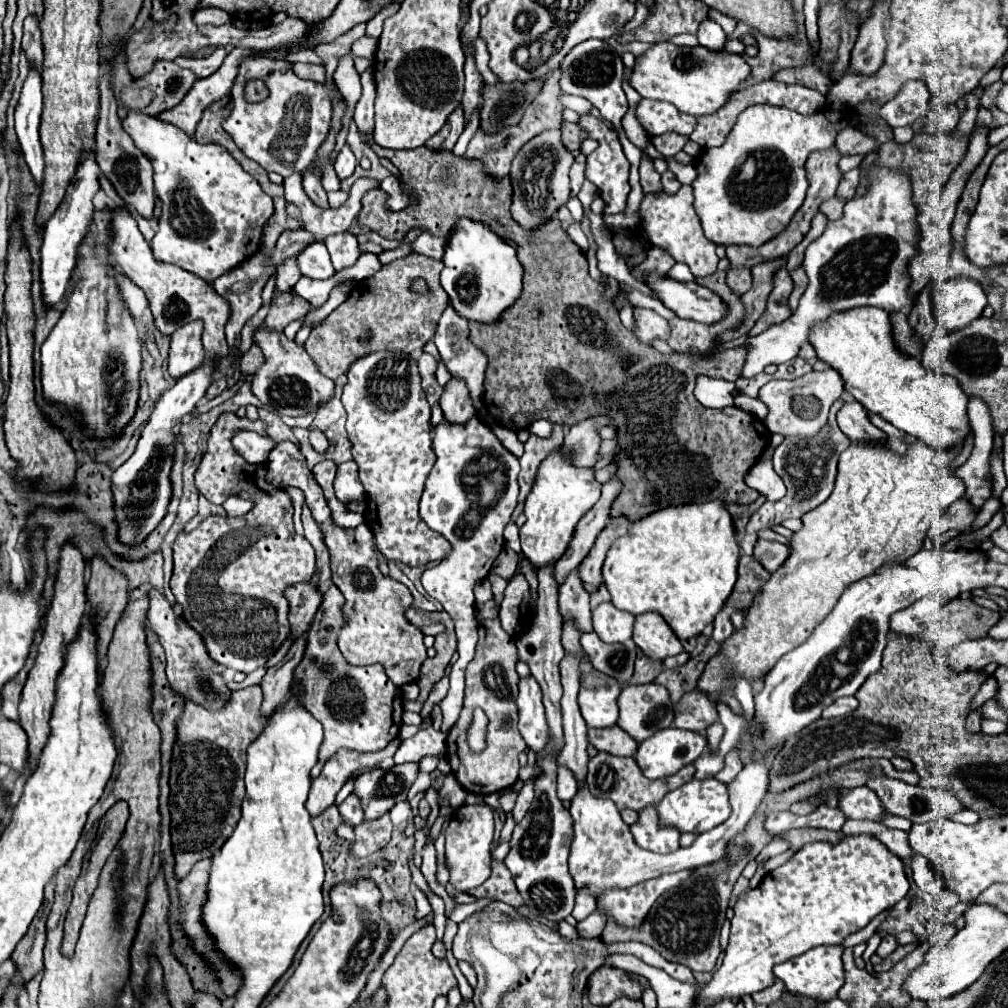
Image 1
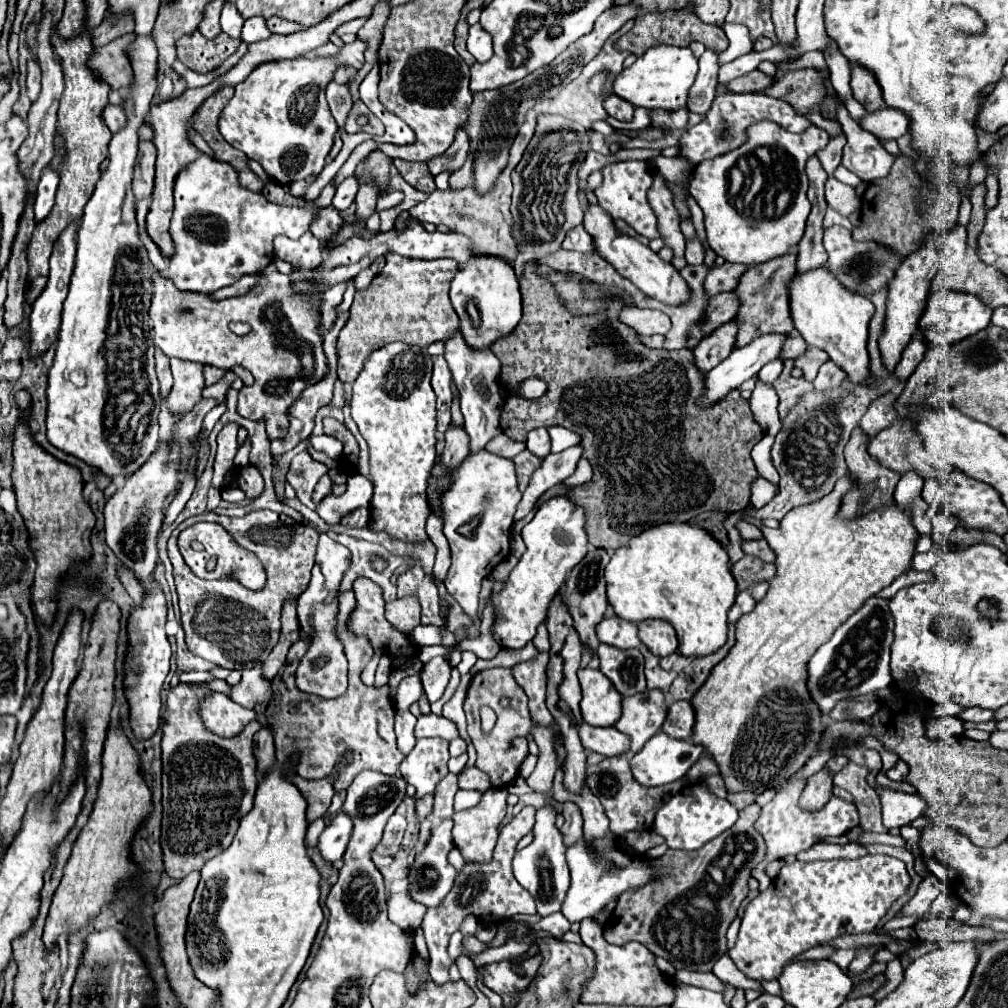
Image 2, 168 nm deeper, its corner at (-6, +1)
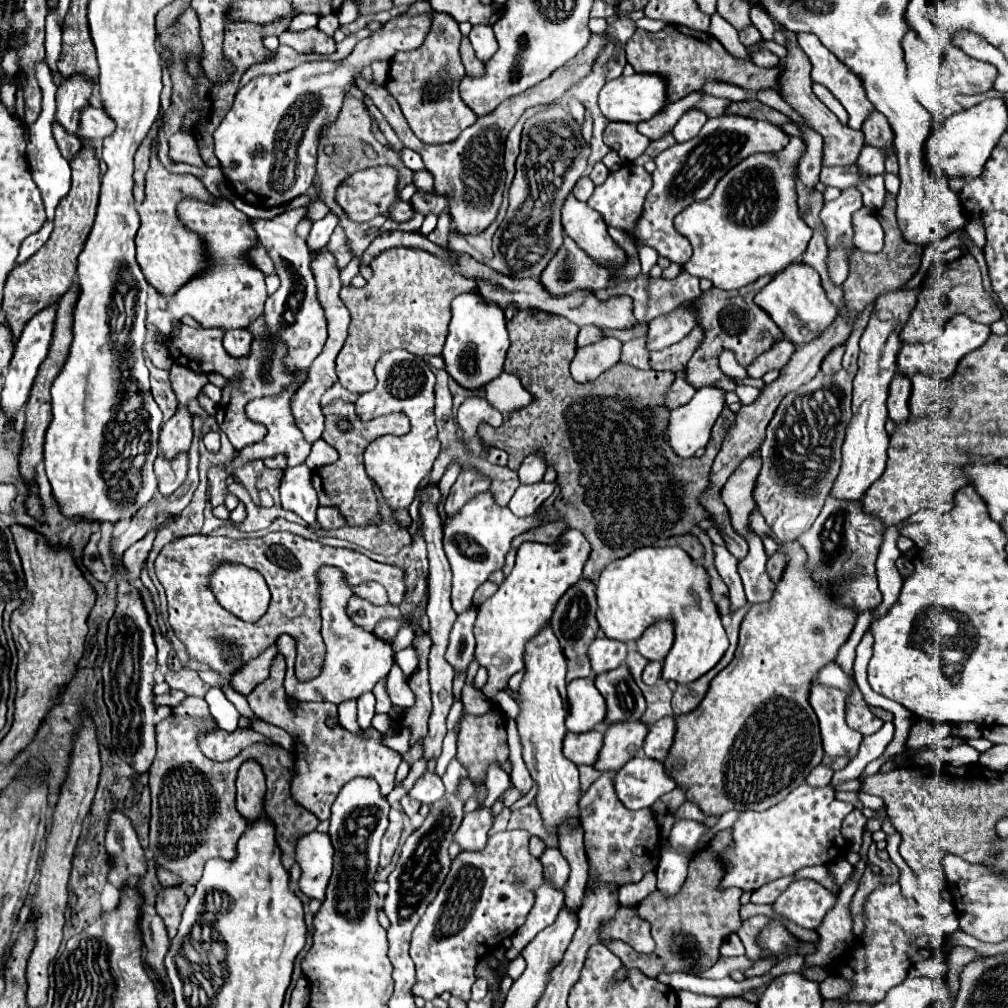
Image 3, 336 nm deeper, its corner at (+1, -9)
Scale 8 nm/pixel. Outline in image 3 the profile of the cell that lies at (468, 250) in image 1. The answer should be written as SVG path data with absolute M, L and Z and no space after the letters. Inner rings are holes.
M478 291L462 293L452 301L452 321L442 351L446 371L466 389L480 389L502 373L506 351L510 347L504 309L494 301L486 301Z

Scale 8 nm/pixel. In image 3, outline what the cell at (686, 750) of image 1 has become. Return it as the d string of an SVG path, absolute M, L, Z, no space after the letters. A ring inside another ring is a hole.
M646 755L628 761L614 779L616 795L628 809L650 807L660 795L676 787L664 763L656 763Z

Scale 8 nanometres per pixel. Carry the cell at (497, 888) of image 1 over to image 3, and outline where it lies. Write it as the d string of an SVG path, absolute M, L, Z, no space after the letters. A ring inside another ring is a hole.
M522 829L496 833L488 837L488 843L482 851L464 851L452 861L452 869L442 883L436 899L428 905L426 913L420 917L412 933L410 957L416 963L416 985L412 987L414 995L432 1001L440 997L440 993L450 991L456 997L462 997L466 1001L470 999L470 987L476 981L474 965L484 955L494 953L502 945L500 941L512 937L516 929L526 921L526 915L534 905L532 889L542 883L542 863L528 853L528 839L530 833ZM516 881L524 881L524 885L514 887Z

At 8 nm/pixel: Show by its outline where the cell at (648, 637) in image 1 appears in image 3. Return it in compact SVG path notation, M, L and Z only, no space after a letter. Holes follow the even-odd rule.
M658 621L650 625L636 641L636 649L648 661L664 661L674 641L674 629L670 621Z

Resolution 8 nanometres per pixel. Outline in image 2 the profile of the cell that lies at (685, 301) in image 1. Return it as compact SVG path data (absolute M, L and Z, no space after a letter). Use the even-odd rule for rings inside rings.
M589 203L589 207L585 209L585 219L583 219L583 227L585 231L593 237L595 249L597 253L611 263L619 275L623 275L625 279L629 279L633 285L637 285L645 295L651 295L653 299L659 299L663 303L683 303L689 299L689 291L687 291L687 283L681 279L681 275L677 273L677 269L673 269L671 263L663 261L657 253L653 253L647 245L641 245L637 239L629 237L627 233L621 233L611 215L601 209L599 205Z

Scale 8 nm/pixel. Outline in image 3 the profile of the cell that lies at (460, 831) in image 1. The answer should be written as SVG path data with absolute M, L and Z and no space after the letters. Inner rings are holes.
M480 807L472 813L466 813L454 835L454 843L460 845L460 851L482 851L486 847L492 825L494 815L490 807Z

